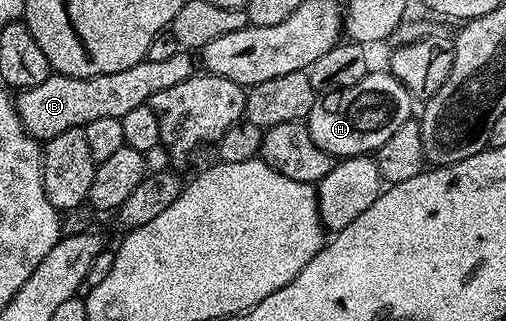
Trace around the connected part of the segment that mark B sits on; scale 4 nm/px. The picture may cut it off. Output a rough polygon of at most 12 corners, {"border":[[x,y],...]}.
{"border":[[180,52],[104,76],[51,73],[17,95],[22,127],[45,140],[121,119],[192,77]]}

